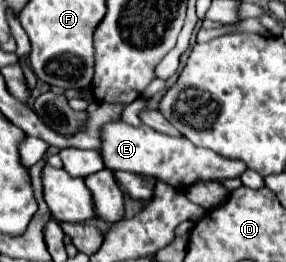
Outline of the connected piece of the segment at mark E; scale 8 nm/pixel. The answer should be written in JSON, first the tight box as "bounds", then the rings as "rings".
{"bounds":[101,122,247,190],"rings":[[[109,122],[101,128],[101,156],[105,162],[105,168],[109,170],[127,170],[135,174],[155,176],[163,180],[165,184],[185,190],[185,186],[191,186],[199,180],[225,180],[225,178],[239,178],[247,166],[239,160],[227,160],[219,154],[213,154],[211,150],[193,146],[187,138],[169,138],[167,134],[161,134],[149,126],[133,128],[125,122]]]}

